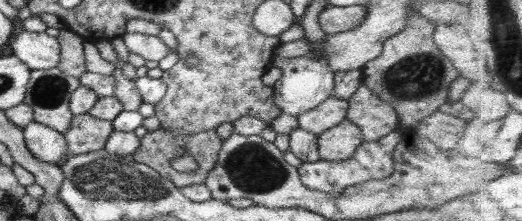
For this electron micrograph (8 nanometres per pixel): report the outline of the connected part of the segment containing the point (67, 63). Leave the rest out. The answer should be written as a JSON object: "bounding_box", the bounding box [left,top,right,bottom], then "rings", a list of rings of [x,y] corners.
{"bounding_box":[57,28,86,78],"rings":[[[66,28],[60,29],[57,40],[61,51],[61,60],[57,68],[77,78],[86,73],[83,50],[85,40]]]}

